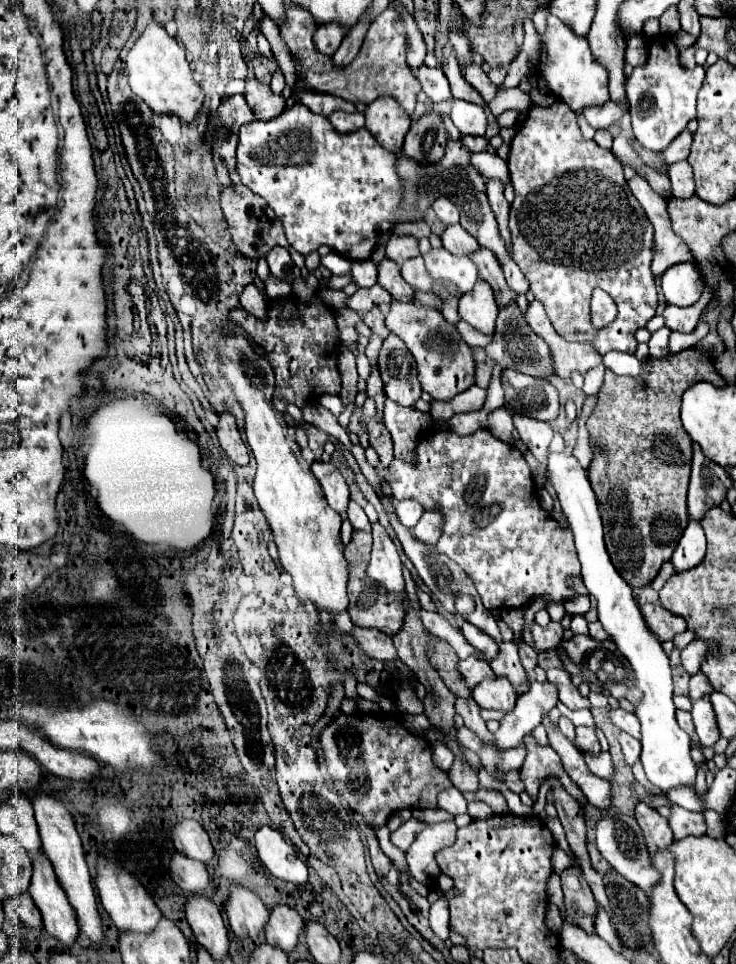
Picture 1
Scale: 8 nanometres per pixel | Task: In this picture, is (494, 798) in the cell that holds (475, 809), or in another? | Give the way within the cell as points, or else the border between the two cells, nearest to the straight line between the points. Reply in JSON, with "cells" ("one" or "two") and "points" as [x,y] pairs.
{"cells":"two","points":[[468,803],[473,801],[485,802],[493,809],[494,814]]}

